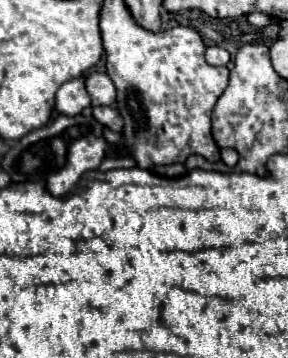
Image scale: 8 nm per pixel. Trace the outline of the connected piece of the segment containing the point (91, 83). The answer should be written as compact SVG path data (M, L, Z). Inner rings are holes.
M90 74L86 78L86 90L92 98L92 106L112 106L116 102L116 88L108 74Z

